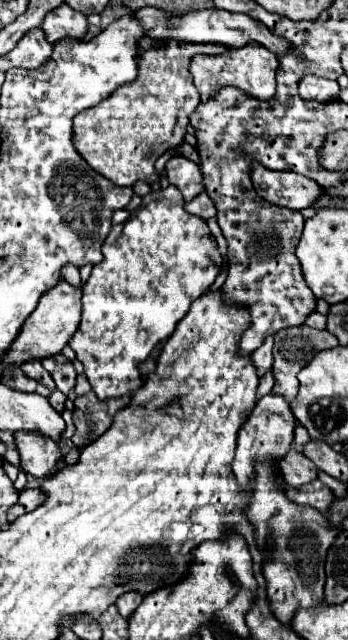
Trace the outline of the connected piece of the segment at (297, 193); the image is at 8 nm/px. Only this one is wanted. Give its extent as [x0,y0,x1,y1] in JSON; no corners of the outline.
[250,163,322,211]

